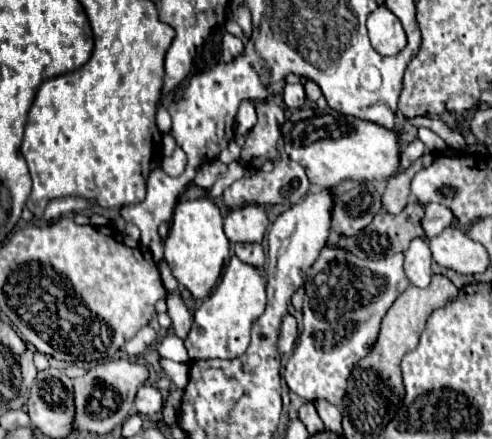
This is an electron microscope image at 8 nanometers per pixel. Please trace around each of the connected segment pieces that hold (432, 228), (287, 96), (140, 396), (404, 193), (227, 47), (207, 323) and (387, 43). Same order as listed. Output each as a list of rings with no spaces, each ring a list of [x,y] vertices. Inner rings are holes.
[[[428,204],[426,206],[426,216],[422,222],[426,238],[438,236],[444,228],[448,228],[452,224],[454,224],[454,216],[448,206],[444,206],[444,204]]]
[[[298,82],[298,84],[286,84],[284,86],[284,104],[294,112],[298,110],[304,102],[306,102],[306,94],[304,94],[304,86]]]
[[[144,384],[138,388],[138,394],[136,394],[136,410],[142,414],[142,416],[154,416],[162,410],[164,406],[164,400],[162,400],[162,394],[156,386],[150,386],[150,384]]]
[[[418,158],[406,170],[400,170],[396,176],[392,176],[388,180],[388,186],[382,194],[382,206],[386,212],[390,212],[390,214],[402,212],[402,208],[406,206],[408,194],[410,194],[410,182],[412,182],[414,174],[422,168],[424,168],[424,158]]]
[[[224,34],[224,42],[222,42],[222,62],[234,60],[242,50],[244,50],[244,44],[242,44],[240,38],[236,38],[232,34]]]
[[[232,256],[216,290],[194,312],[192,330],[184,340],[190,360],[242,356],[250,344],[250,326],[254,318],[258,318],[264,312],[266,304],[264,288],[266,288],[264,272]]]
[[[378,6],[378,10],[368,16],[366,28],[372,48],[384,56],[394,56],[406,46],[402,24],[386,6]]]

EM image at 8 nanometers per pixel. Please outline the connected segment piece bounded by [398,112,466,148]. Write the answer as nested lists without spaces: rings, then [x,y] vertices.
[[[398,112],[398,120],[402,122],[402,120],[408,120],[408,122],[412,122],[414,126],[426,126],[426,128],[430,128],[432,132],[436,132],[448,146],[452,146],[452,148],[464,148],[466,146],[466,142],[464,142],[464,138],[456,132],[456,130],[450,130],[444,122],[440,122],[440,120],[430,120],[430,118],[424,118],[424,116],[416,116],[416,118],[404,118],[404,114],[402,112]]]

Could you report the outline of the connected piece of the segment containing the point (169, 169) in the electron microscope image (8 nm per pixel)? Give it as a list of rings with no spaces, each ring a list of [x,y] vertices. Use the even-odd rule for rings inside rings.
[[[176,148],[172,156],[168,156],[168,158],[162,160],[160,168],[162,168],[168,176],[180,176],[180,174],[184,172],[184,168],[186,168],[186,154],[184,154],[180,148]]]

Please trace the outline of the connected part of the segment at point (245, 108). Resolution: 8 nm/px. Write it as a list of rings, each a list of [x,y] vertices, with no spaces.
[[[244,100],[236,114],[236,134],[248,134],[254,128],[254,124],[256,124],[254,104],[250,100]]]

